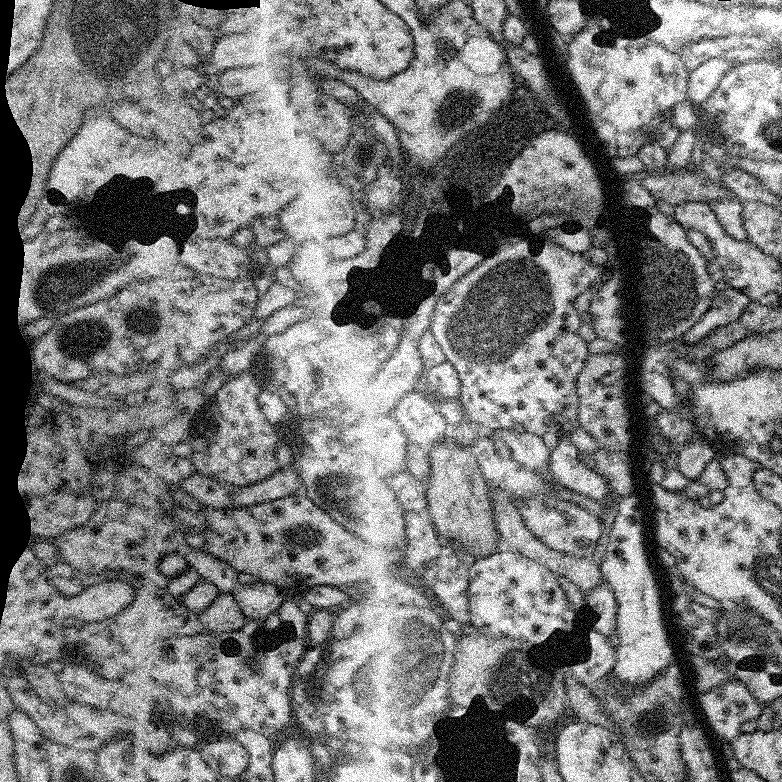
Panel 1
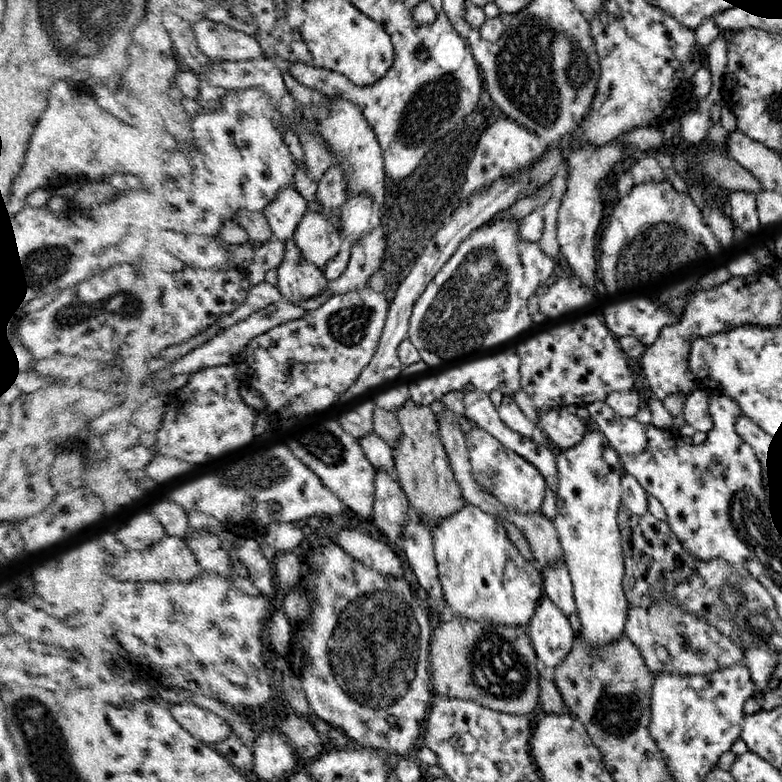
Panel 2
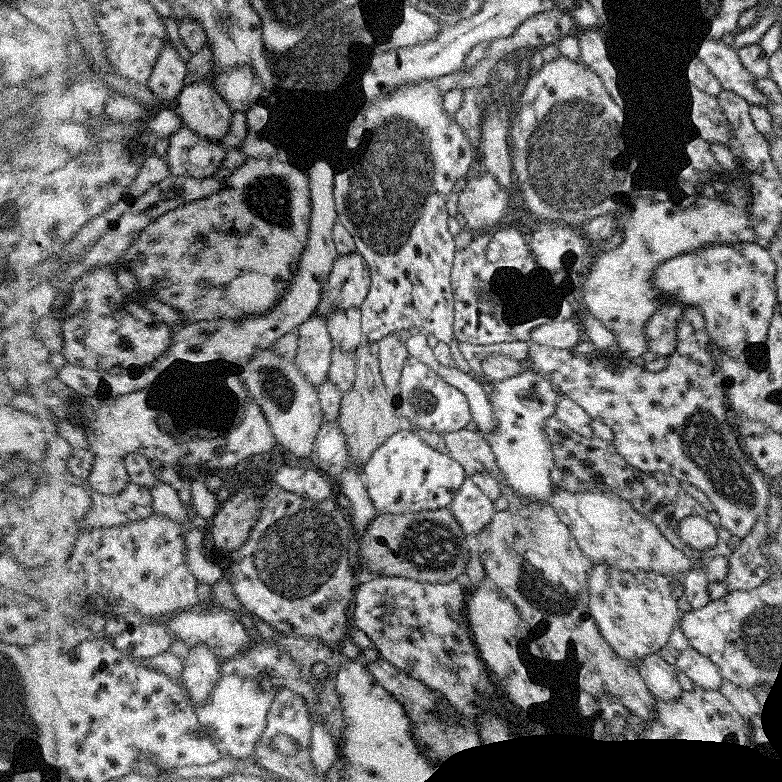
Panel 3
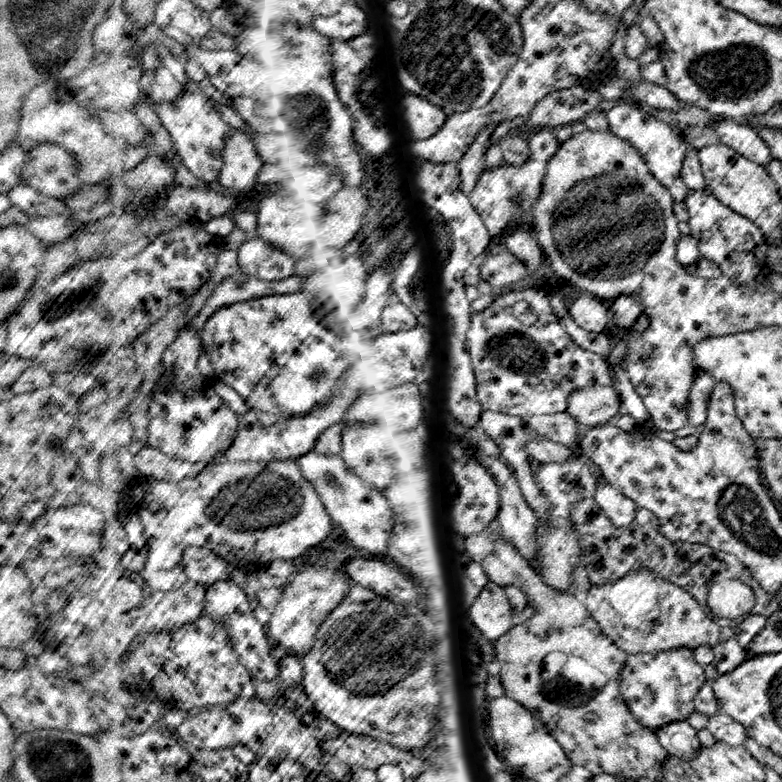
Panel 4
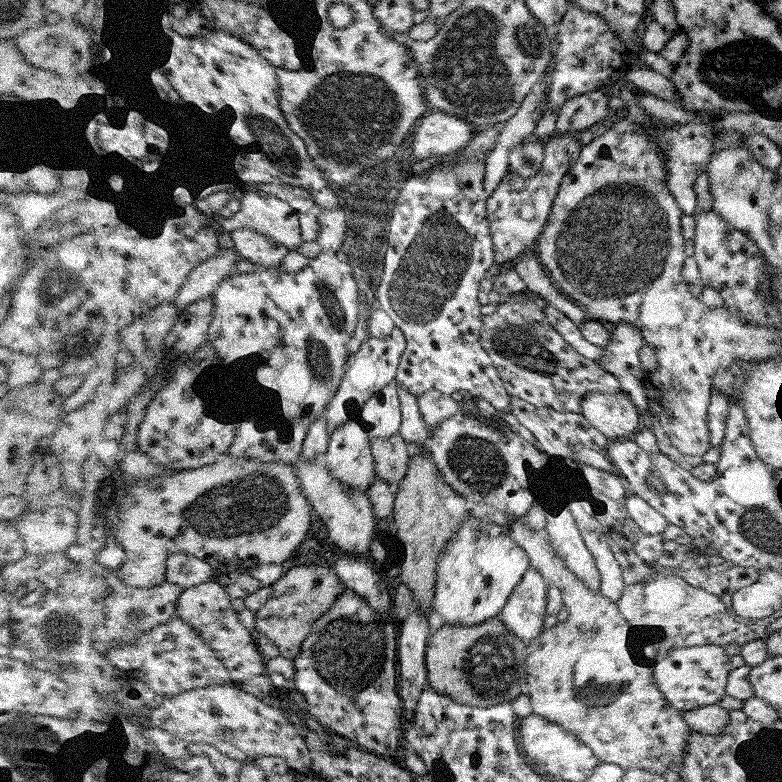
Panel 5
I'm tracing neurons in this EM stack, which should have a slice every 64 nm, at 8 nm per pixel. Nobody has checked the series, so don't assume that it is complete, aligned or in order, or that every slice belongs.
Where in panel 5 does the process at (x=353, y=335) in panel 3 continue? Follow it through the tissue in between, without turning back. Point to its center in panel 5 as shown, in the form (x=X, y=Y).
(x=382, y=413)

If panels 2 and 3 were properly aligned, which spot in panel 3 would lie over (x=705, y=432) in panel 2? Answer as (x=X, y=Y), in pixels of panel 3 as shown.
(x=663, y=355)

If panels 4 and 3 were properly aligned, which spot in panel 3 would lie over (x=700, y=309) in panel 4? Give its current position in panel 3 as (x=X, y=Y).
(x=672, y=232)

